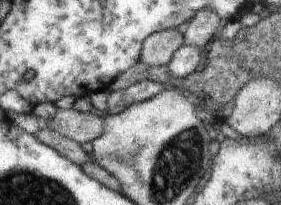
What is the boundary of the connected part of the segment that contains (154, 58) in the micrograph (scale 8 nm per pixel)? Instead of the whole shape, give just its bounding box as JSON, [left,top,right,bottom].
[140,28,184,67]

